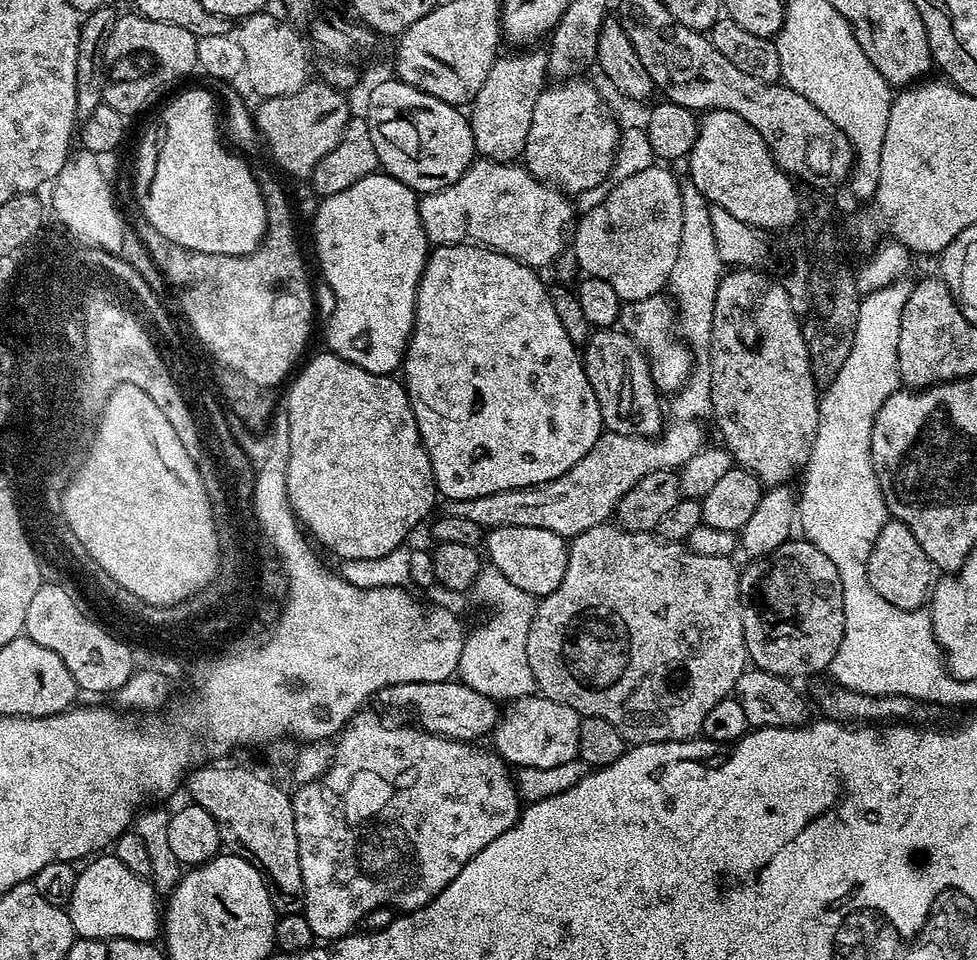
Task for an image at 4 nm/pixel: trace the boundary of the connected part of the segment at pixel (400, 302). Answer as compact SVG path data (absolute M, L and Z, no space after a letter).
M373 174L354 182L354 186L350 186L338 194L323 197L319 203L320 209L316 212L316 221L312 224L312 240L316 243L316 260L320 263L320 272L324 275L324 280L328 283L333 298L336 299L336 305L332 308L332 317L328 320L327 351L331 352L333 356L340 356L346 362L350 362L375 376L395 373L395 368L397 371L401 367L404 350L408 347L408 337L412 335L412 325L416 319L416 287L420 285L420 275L424 272L424 264L428 260L430 251L430 241L428 235L424 233L424 227L420 221L417 193L402 182L398 182L393 176Z

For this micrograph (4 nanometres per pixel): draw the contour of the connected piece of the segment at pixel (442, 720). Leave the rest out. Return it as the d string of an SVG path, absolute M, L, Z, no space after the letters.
M449 678L442 682L422 682L421 684L397 684L390 695L396 704L410 704L416 710L419 725L425 731L440 736L459 737L460 732L482 732L486 724L494 720L492 711L498 706L497 701L471 689L459 679Z

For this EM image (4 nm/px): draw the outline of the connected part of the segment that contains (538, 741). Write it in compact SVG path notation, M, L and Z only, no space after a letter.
M539 694L513 699L510 706L512 708L506 709L504 717L501 720L499 717L494 724L496 733L492 740L496 743L495 751L501 757L518 763L521 769L561 766L564 762L577 759L580 750L581 713Z

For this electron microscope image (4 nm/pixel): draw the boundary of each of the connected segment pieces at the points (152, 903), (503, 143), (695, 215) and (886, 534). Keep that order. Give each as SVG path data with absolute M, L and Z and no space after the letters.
M114 854L97 855L89 859L84 866L84 869L81 867L77 871L74 894L66 906L72 929L77 937L89 940L115 938L155 941L162 916L159 911L156 913L158 896L151 883L145 877L126 870L126 866L122 866L122 862L118 862Z
M520 50L517 56L504 56L501 55L494 63L492 63L492 69L490 74L486 74L486 82L482 86L482 90L478 90L475 100L470 105L470 123L472 126L472 133L474 134L474 142L476 143L477 153L485 160L492 160L495 164L510 164L519 161L524 155L524 147L526 146L526 138L530 134L530 122L534 122L534 106L538 102L541 92L546 87L546 81L544 76L549 75L548 71L548 54L547 51L541 50L541 52L532 52L536 50Z
M688 186L682 191L682 206L684 207L684 237L680 243L678 262L672 271L670 292L672 288L671 295L678 305L680 332L684 335L683 343L692 350L707 349L712 343L714 306L722 275L722 265L718 258L718 246L714 242L714 230L710 228L708 201L698 189Z
M892 518L882 526L868 559L868 577L874 590L878 590L886 602L911 610L925 607L934 587L934 565L921 544L920 537L901 520Z

